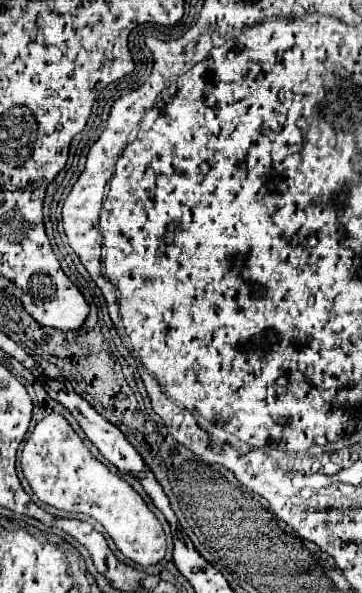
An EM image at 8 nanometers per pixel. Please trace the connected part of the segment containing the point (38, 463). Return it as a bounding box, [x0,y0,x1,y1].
[22,414,166,566]

